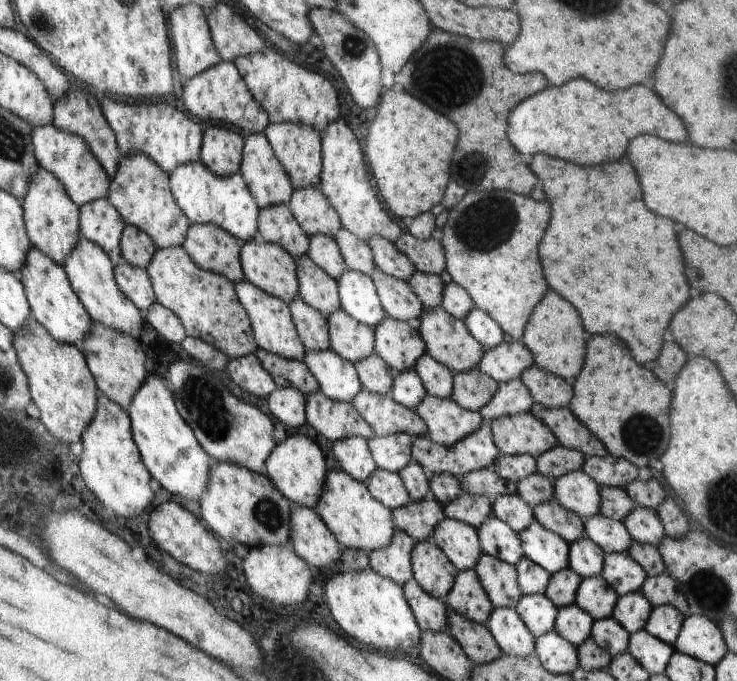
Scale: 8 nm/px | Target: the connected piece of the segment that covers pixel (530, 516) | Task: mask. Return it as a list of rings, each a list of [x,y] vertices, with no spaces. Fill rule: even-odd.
[[[518,493],[498,496],[492,501],[492,509],[495,518],[504,522],[518,534],[522,533],[522,530],[526,530],[535,519],[533,510]]]

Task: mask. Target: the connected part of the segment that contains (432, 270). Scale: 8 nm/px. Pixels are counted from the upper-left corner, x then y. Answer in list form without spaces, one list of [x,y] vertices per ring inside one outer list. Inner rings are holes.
[[[404,232],[394,246],[412,262],[418,272],[440,276],[447,270],[444,248],[440,241],[432,237],[426,241],[418,240]]]

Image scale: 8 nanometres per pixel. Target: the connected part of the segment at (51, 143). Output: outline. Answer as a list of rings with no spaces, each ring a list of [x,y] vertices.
[[[50,124],[33,128],[31,138],[37,165],[58,178],[58,182],[64,186],[68,198],[76,204],[76,207],[80,208],[94,200],[108,197],[110,179],[100,166],[100,162],[96,160],[96,156],[92,156],[88,144],[84,144],[80,136],[68,134]]]

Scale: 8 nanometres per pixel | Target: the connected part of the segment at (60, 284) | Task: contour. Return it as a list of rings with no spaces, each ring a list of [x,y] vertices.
[[[31,248],[23,269],[18,273],[18,278],[24,287],[31,317],[40,326],[44,326],[44,330],[48,330],[48,334],[56,342],[72,344],[78,348],[78,344],[90,334],[92,320],[72,290],[63,266],[56,264],[52,258],[48,258],[40,250]]]

